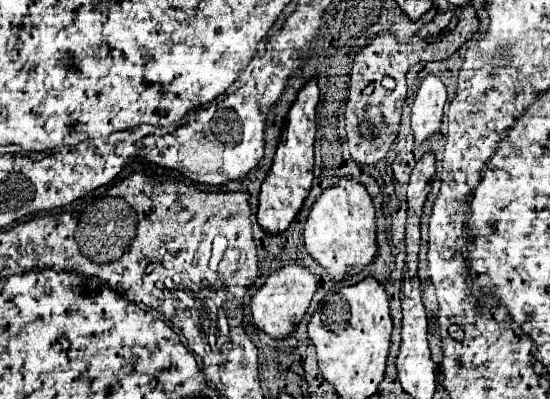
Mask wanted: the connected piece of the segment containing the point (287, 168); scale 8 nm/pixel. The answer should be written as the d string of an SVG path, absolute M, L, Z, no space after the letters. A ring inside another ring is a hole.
M311 80L309 84L303 86L299 92L295 104L291 106L285 122L285 130L281 134L275 160L271 166L271 172L267 174L261 194L259 194L259 212L257 212L257 222L259 226L271 234L283 234L289 224L295 220L299 214L311 184L313 184L313 142L315 142L315 106L319 102L319 88Z

